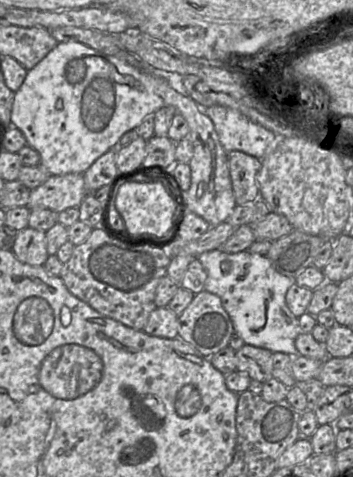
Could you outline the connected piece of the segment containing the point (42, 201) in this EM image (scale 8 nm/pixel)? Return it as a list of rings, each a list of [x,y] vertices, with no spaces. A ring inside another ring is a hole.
[[[83,174],[49,175],[47,179],[30,191],[27,207],[30,209],[50,209],[60,213],[68,208],[79,207],[87,195]]]

